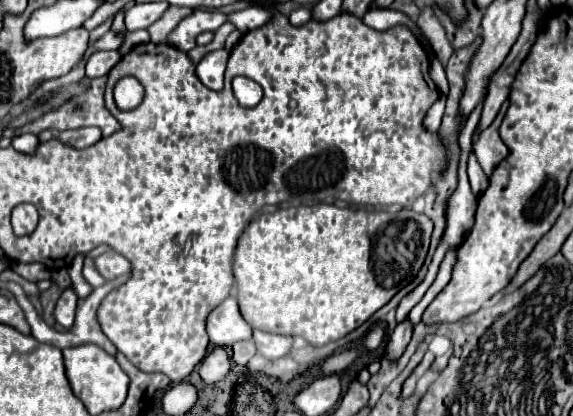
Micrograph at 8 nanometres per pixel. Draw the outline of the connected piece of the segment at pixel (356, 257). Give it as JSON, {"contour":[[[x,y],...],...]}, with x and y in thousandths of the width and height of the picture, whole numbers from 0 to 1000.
{"contour":[[[562,488],[461,512],[436,531],[436,541],[426,550],[408,613],[408,666],[415,685],[419,748],[443,791],[531,810],[548,834],[572,829],[625,791],[702,690],[723,675],[726,656],[740,637],[750,594],[750,565],[750,522],[719,502],[702,502],[695,512],[635,502],[621,507]]]}

